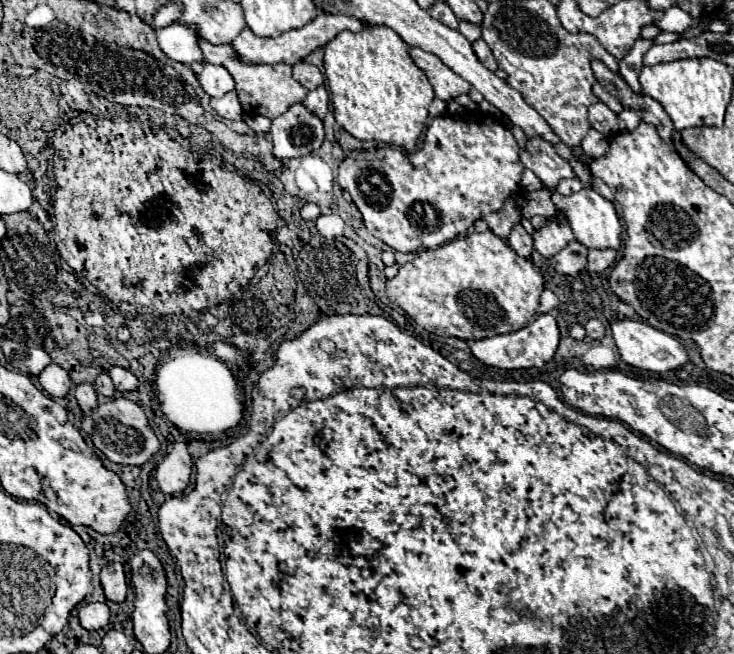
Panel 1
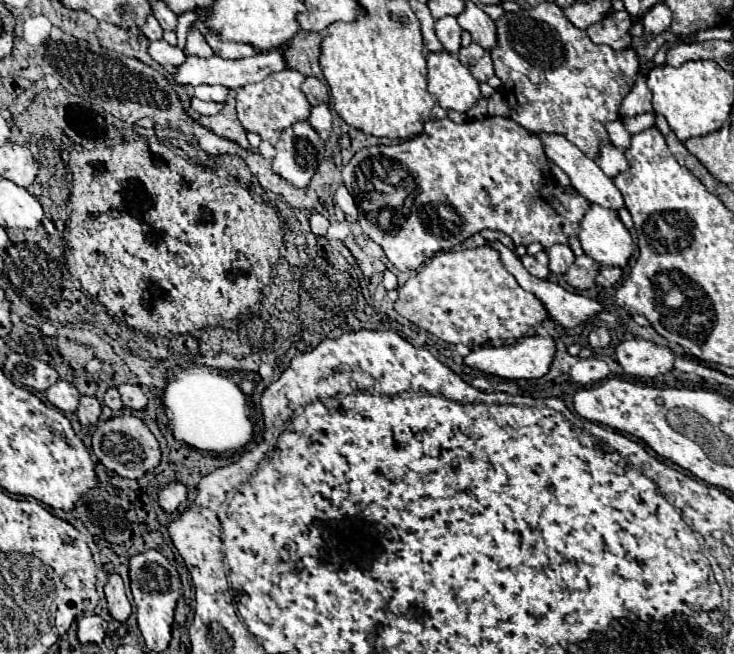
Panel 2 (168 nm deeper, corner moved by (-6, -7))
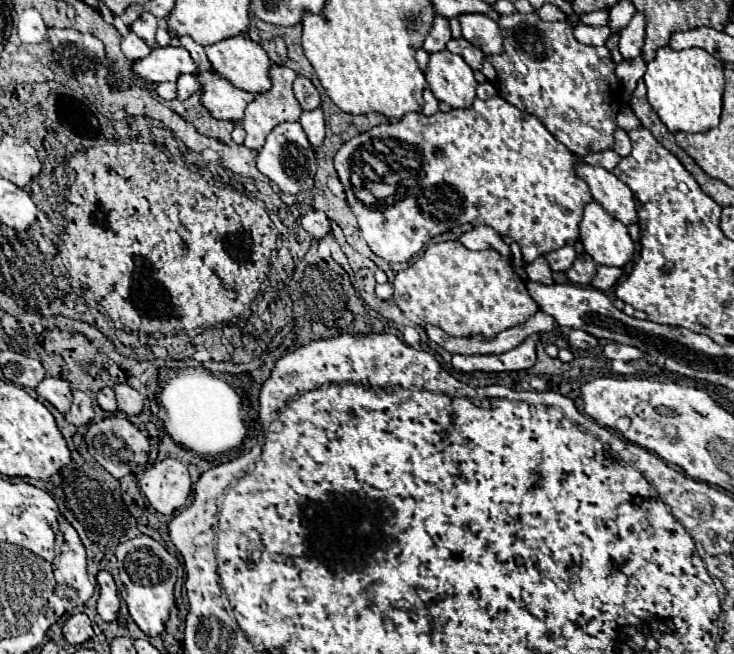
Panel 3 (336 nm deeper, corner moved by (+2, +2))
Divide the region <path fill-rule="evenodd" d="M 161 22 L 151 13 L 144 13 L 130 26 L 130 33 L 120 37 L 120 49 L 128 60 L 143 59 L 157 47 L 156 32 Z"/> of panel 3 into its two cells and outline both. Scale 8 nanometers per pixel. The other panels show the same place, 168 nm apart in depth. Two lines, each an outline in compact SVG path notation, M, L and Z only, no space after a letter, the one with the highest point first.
M146 12L129 26L130 30L136 33L149 47L155 48L157 47L156 32L160 24L161 22L157 17Z
M132 30L126 37L120 37L119 42L122 53L124 53L124 56L132 62L138 61L138 59L143 59L149 55L153 49L152 47L149 47L146 42L142 41L136 33L132 32Z

